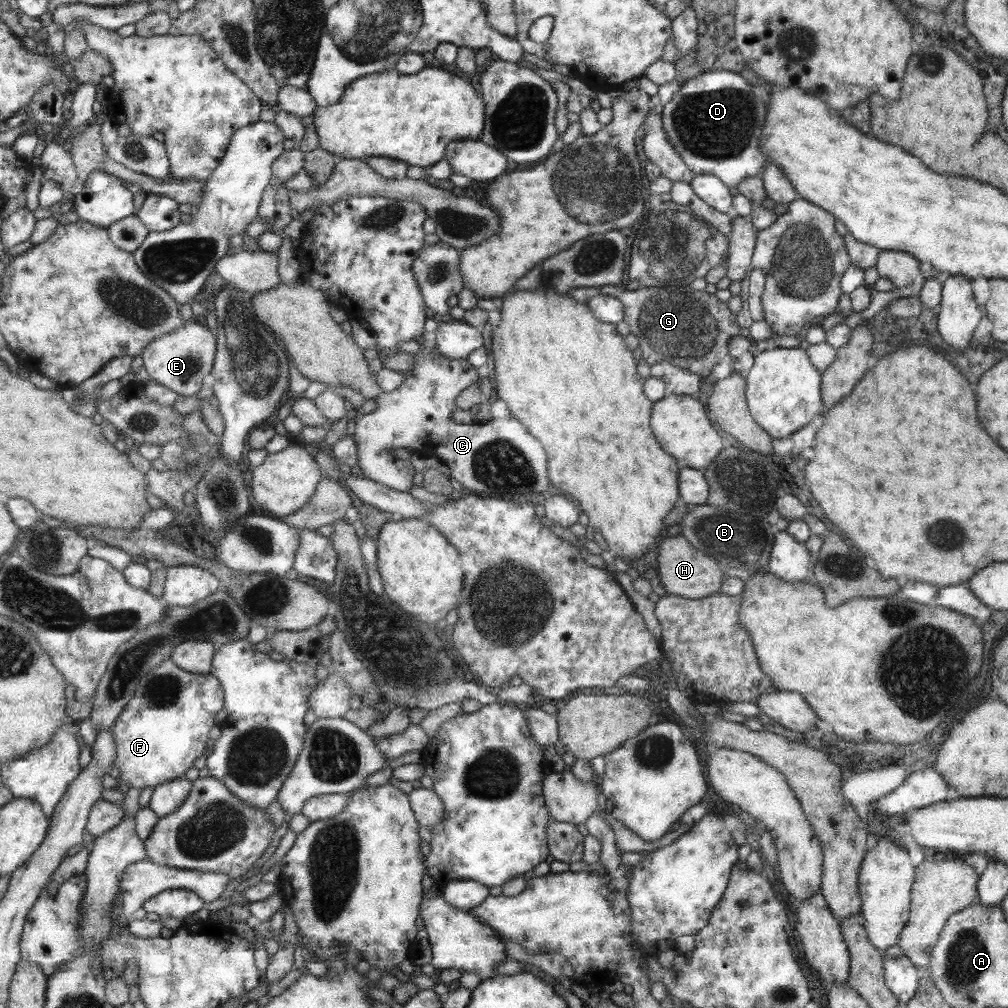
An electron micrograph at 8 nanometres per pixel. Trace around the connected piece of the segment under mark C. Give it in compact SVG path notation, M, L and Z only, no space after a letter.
M424 332L421 334L421 336L419 336L419 338L417 338L416 342L419 346L419 352L413 355L413 366L411 366L409 370L405 370L405 372L402 373L403 381L401 381L401 384L391 392L379 393L378 396L374 398L376 408L373 410L373 412L355 418L355 428L352 436L353 443L355 443L357 457L356 465L362 470L362 476L369 480L369 468L371 468L371 462L375 462L375 458L377 458L377 456L385 456L385 450L387 450L387 448L399 450L411 449L412 453L424 455L425 457L434 456L437 458L440 462L442 462L442 464L445 464L445 466L449 468L451 474L450 478L457 480L457 482L459 482L463 488L472 490L479 496L512 500L520 498L521 495L523 495L523 492L543 492L543 490L547 488L547 470L545 470L545 452L543 452L543 448L541 448L541 444L539 444L538 440L535 439L533 435L530 435L529 432L526 431L526 426L519 424L519 421L516 418L513 418L513 424L505 424L505 426L501 428L501 434L493 430L493 424L481 424L479 422L462 424L450 419L449 417L451 412L456 410L455 402L457 401L458 394L462 393L469 385L475 385L477 383L479 371L471 366L471 364L468 364L468 360L466 358L443 358L443 356L439 354L432 334Z

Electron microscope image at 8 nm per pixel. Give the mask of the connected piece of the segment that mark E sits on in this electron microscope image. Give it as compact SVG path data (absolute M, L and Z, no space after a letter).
M195 318L188 320L177 331L152 341L143 349L140 357L149 379L179 396L193 397L199 392L201 380L212 370L215 352L216 341L213 332L209 331L201 320Z

